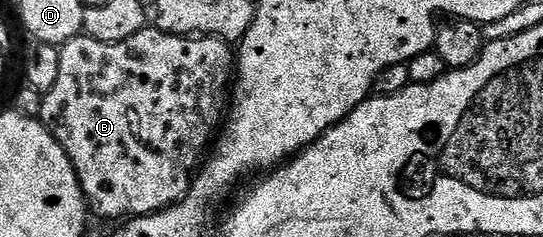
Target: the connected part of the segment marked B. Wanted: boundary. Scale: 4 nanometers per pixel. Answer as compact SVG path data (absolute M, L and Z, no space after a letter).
M147 26L139 30L139 34L131 34L127 42L95 42L95 38L84 34L76 36L66 44L60 45L59 78L51 90L41 97L41 124L63 146L67 158L71 158L71 166L75 166L75 174L79 178L79 186L85 195L85 202L90 213L93 212L103 219L120 221L122 218L134 216L150 216L152 212L162 212L172 204L178 204L203 163L219 129L223 124L223 117L227 112L227 105L231 100L231 81L235 76L235 52L226 41L218 40L216 36L172 36L160 32L155 26Z

